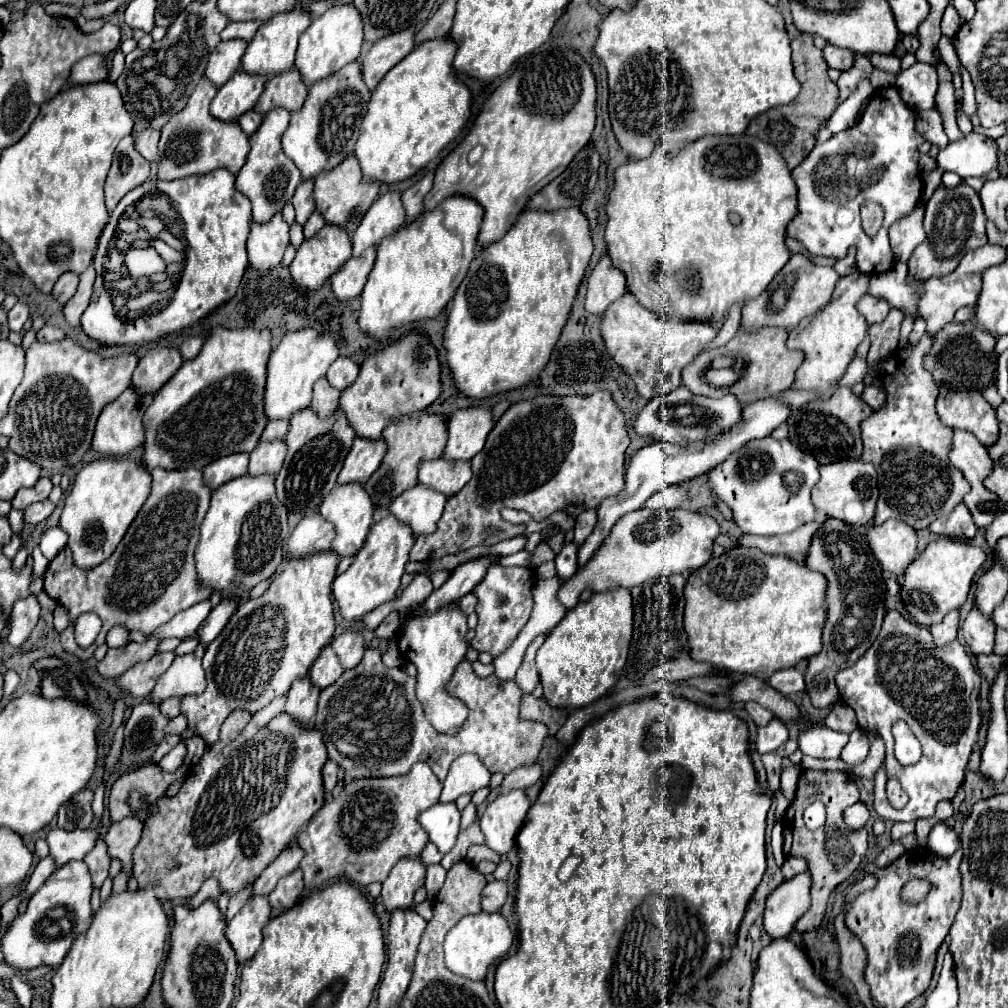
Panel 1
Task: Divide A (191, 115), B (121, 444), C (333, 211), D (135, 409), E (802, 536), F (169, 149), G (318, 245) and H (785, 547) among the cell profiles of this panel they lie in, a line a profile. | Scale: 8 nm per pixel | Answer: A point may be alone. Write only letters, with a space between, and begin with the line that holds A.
A F
B D
C
E H
G

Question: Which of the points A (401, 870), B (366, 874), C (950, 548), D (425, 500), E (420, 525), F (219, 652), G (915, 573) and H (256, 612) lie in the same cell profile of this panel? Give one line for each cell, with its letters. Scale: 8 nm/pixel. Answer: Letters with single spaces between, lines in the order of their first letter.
A
B
C G
D E
F H

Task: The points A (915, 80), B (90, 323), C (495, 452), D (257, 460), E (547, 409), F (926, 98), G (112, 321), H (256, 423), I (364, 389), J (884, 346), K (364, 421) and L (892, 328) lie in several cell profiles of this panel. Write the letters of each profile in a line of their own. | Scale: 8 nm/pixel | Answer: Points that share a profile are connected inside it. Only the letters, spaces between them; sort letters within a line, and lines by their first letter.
A F
B G
C E
D
H
I K
J L

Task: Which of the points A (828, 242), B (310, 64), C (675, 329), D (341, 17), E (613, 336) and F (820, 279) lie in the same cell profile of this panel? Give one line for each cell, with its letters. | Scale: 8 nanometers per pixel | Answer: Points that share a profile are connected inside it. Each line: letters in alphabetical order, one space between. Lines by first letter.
A
B D
C E
F

